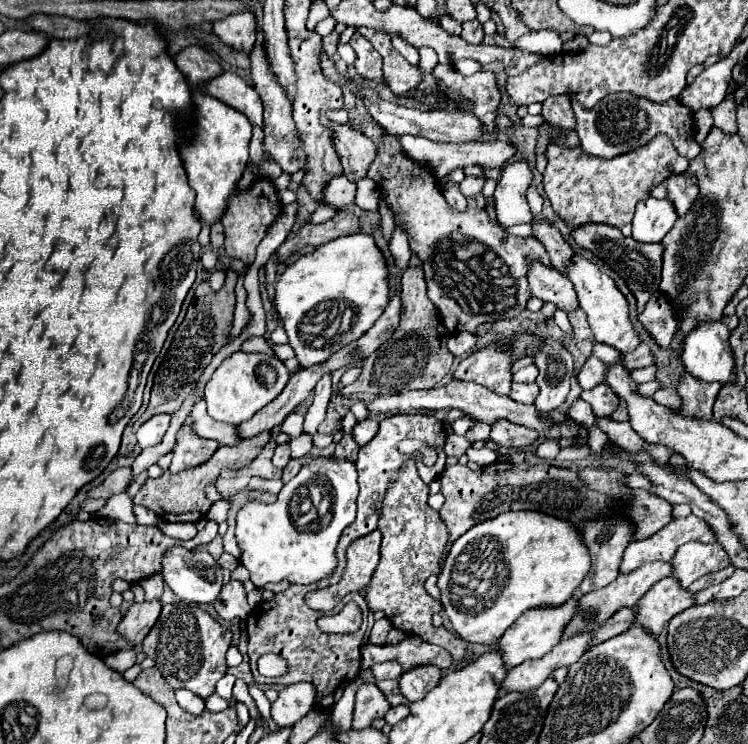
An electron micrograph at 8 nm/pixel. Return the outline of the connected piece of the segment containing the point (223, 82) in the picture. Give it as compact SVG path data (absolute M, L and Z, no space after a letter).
M223 72L221 76L217 76L215 80L211 80L207 86L203 86L203 92L207 92L209 96L215 96L217 100L229 104L231 108L243 112L251 124L261 126L261 100L259 94L243 80L239 78L235 72Z

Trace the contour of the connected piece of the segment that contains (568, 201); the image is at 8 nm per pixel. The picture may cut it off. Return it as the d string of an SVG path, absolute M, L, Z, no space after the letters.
M655 136L651 144L611 160L589 156L583 148L563 148L557 144L547 146L547 158L549 164L543 172L543 186L553 210L567 224L579 226L587 222L605 222L617 228L633 220L637 202L647 198L655 184L671 174L687 170L689 164L667 136Z

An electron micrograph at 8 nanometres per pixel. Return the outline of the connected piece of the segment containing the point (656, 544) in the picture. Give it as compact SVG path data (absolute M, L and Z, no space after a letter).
M693 514L685 518L675 518L665 528L661 528L655 536L647 540L629 542L623 554L621 572L631 572L641 564L647 564L653 560L671 560L679 546L693 540L717 542L717 536L715 532L711 532L711 526L707 526L707 522L699 520Z

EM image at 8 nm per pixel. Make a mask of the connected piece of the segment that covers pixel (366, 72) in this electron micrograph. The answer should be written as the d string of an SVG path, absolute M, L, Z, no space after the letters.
M357 30L351 38L351 48L357 52L355 60L355 70L361 78L373 80L373 82L383 82L383 58L381 54L371 46L371 42L361 36Z

